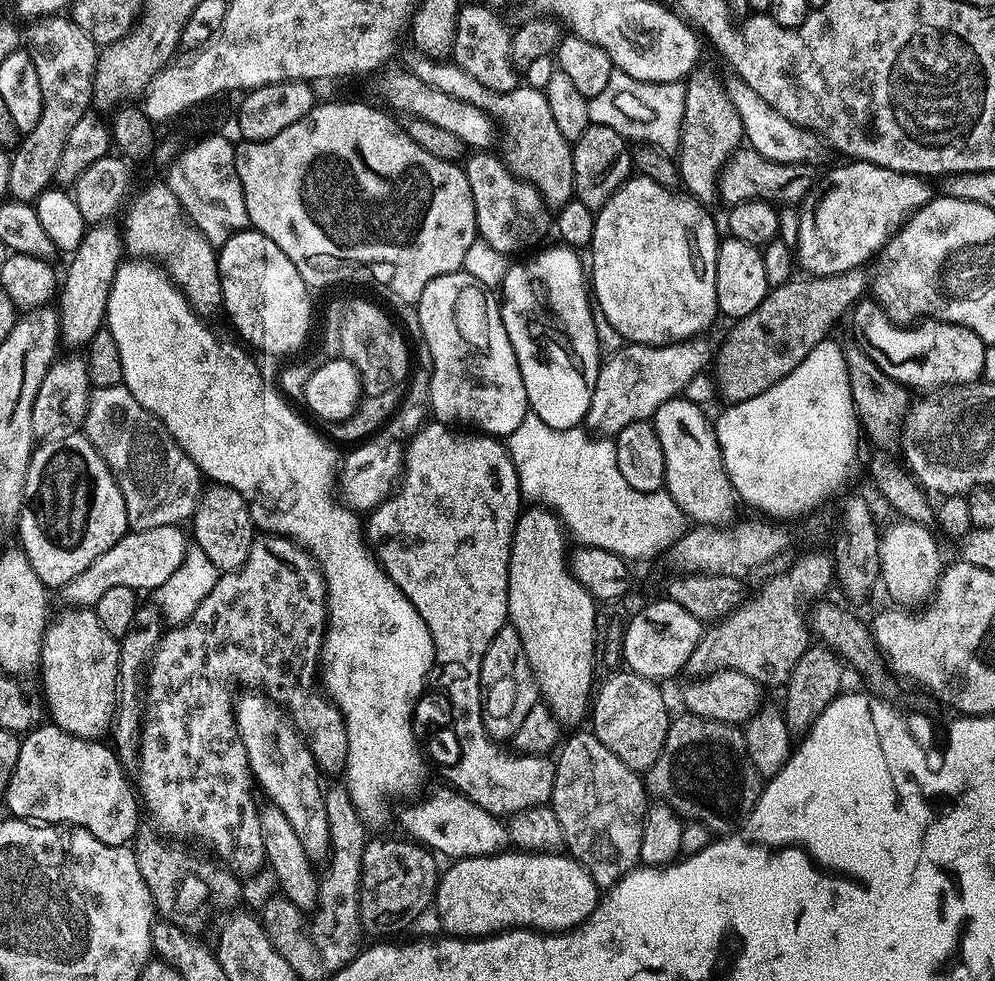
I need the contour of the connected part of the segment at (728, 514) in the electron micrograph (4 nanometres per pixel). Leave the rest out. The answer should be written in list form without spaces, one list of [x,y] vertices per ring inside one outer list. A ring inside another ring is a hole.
[[[683,398],[664,400],[650,418],[662,442],[662,454],[666,459],[664,475],[667,491],[689,521],[703,527],[727,527],[736,512],[738,498],[726,474],[724,459],[716,429],[711,419],[704,417],[701,405]]]

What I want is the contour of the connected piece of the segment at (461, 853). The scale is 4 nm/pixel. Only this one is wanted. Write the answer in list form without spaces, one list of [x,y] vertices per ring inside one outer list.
[[[448,790],[452,792],[436,792],[433,794],[432,797],[429,798],[425,804],[420,804],[417,806],[416,809],[413,810],[412,813],[408,816],[408,832],[407,835],[411,837],[413,841],[419,842],[421,845],[427,846],[429,849],[438,850],[444,852],[444,854],[448,854],[450,857],[453,858],[463,858],[465,856],[496,856],[499,852],[506,852],[509,851],[510,848],[510,837],[508,835],[508,825],[505,823],[501,817],[498,816],[491,816],[489,812],[486,810],[482,810],[482,806],[478,806],[472,800],[469,800],[467,795],[461,794],[460,796],[458,793],[459,791],[456,790]]]

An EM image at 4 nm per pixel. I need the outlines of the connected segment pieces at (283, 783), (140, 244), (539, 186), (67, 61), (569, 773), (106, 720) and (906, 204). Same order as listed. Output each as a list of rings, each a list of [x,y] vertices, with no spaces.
[[[250,692],[246,695],[248,696],[241,701],[239,699],[236,704],[236,727],[238,739],[246,746],[253,777],[259,789],[261,786],[271,799],[271,805],[282,810],[282,814],[289,819],[309,860],[313,864],[320,864],[322,861],[325,863],[331,857],[333,849],[319,768],[287,713],[262,694]]]
[[[167,183],[152,184],[129,202],[122,227],[122,244],[129,257],[147,258],[159,265],[187,298],[197,316],[202,318],[212,314],[214,302],[208,294],[222,294],[217,249],[184,215]]]
[[[448,62],[448,70],[438,70],[438,74],[432,74],[432,81],[428,83],[446,94],[454,94],[454,98],[462,98],[462,102],[470,102],[491,119],[495,127],[504,135],[504,145],[498,150],[505,167],[518,179],[523,180],[544,200],[549,209],[559,210],[569,200],[573,199],[576,183],[574,182],[574,170],[572,169],[572,144],[558,130],[558,122],[554,114],[550,114],[550,103],[545,93],[527,86],[518,86],[509,92],[491,92],[486,90],[480,82],[470,78],[466,70],[462,70],[456,64]]]
[[[64,14],[42,16],[31,21],[28,29],[23,29],[22,44],[34,62],[34,70],[38,70],[38,82],[42,86],[42,114],[38,118],[38,126],[34,130],[23,133],[22,139],[11,153],[10,182],[8,195],[13,201],[35,201],[37,196],[50,188],[56,177],[58,162],[62,158],[62,146],[66,146],[66,138],[70,138],[70,130],[78,123],[84,113],[89,111],[92,101],[92,74],[96,69],[98,45],[88,36],[88,32]]]
[[[576,730],[573,732],[576,733],[565,742],[560,757],[555,757],[554,760],[556,777],[550,806],[558,822],[562,822],[564,842],[572,859],[577,860],[586,869],[597,889],[607,890],[640,864],[644,813],[650,807],[650,800],[646,795],[645,781],[633,768],[626,766],[622,758],[606,750],[606,746],[602,746],[602,742],[592,731]]]
[[[72,610],[69,616],[44,630],[40,662],[44,672],[44,696],[48,699],[51,723],[83,740],[105,739],[118,716],[121,641],[106,634],[95,611]]]
[[[865,160],[850,162],[845,168],[836,168],[825,178],[825,188],[816,188],[804,200],[800,221],[796,224],[796,244],[794,260],[801,264],[810,276],[838,276],[841,272],[859,269],[873,259],[887,241],[890,231],[901,221],[909,210],[915,210],[933,199],[934,192],[917,175],[895,172],[877,164],[867,164]]]

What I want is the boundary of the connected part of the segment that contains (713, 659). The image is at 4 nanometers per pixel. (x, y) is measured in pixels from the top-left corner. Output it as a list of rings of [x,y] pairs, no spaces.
[[[785,582],[785,584],[780,584],[777,588],[772,588],[769,592],[764,592],[761,594],[757,600],[751,602],[746,602],[742,604],[739,608],[736,608],[735,611],[731,612],[730,615],[724,617],[723,620],[713,623],[711,625],[712,628],[703,633],[701,635],[700,641],[698,642],[698,646],[694,646],[694,654],[690,654],[690,662],[688,663],[686,672],[687,675],[692,675],[696,677],[692,678],[707,678],[712,676],[716,672],[737,672],[738,674],[746,674],[746,678],[750,678],[755,684],[759,684],[763,686],[765,689],[768,688],[776,688],[778,689],[781,686],[786,685],[788,683],[788,679],[791,677],[791,672],[794,670],[795,664],[798,662],[800,658],[802,658],[803,654],[807,649],[810,647],[810,641],[808,641],[808,634],[810,638],[810,628],[809,625],[806,623],[804,625],[804,620],[800,617],[800,612],[798,609],[792,605],[792,591],[794,591],[793,585],[791,583]]]

